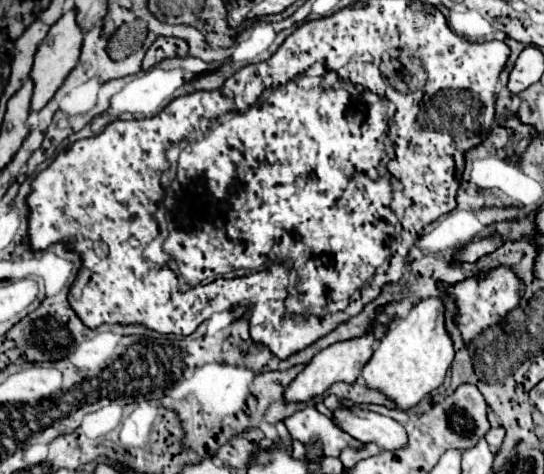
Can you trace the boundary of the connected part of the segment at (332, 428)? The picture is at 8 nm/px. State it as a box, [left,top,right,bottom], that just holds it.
[284,405,364,457]

